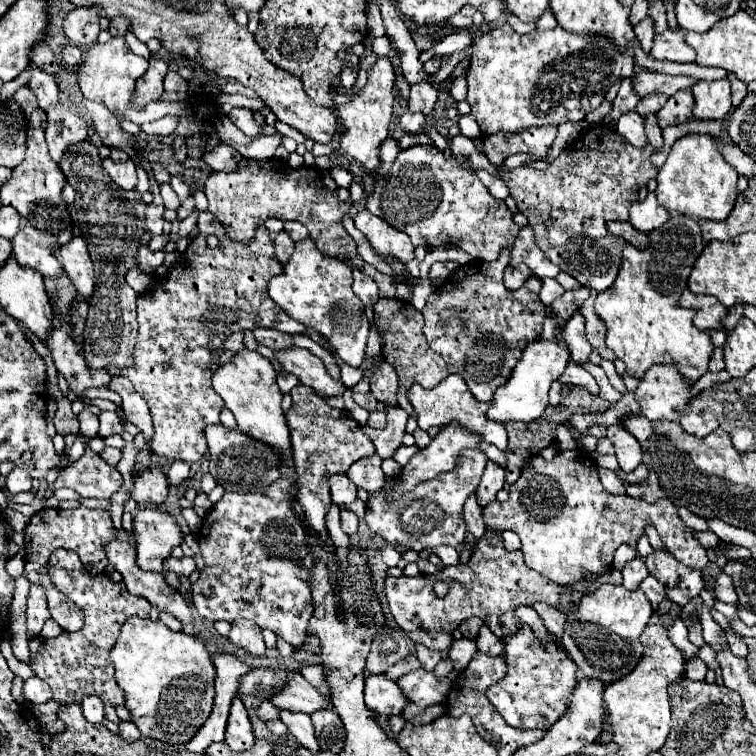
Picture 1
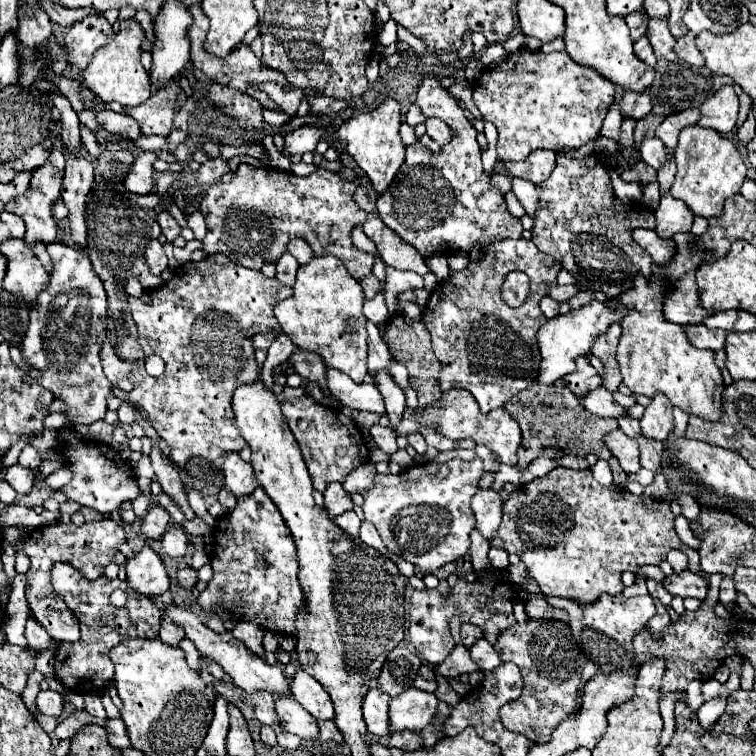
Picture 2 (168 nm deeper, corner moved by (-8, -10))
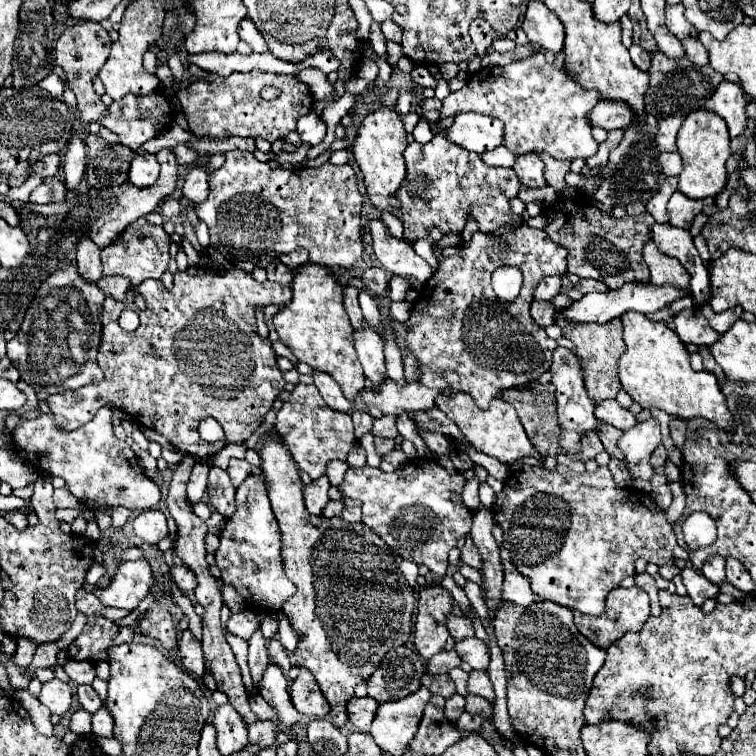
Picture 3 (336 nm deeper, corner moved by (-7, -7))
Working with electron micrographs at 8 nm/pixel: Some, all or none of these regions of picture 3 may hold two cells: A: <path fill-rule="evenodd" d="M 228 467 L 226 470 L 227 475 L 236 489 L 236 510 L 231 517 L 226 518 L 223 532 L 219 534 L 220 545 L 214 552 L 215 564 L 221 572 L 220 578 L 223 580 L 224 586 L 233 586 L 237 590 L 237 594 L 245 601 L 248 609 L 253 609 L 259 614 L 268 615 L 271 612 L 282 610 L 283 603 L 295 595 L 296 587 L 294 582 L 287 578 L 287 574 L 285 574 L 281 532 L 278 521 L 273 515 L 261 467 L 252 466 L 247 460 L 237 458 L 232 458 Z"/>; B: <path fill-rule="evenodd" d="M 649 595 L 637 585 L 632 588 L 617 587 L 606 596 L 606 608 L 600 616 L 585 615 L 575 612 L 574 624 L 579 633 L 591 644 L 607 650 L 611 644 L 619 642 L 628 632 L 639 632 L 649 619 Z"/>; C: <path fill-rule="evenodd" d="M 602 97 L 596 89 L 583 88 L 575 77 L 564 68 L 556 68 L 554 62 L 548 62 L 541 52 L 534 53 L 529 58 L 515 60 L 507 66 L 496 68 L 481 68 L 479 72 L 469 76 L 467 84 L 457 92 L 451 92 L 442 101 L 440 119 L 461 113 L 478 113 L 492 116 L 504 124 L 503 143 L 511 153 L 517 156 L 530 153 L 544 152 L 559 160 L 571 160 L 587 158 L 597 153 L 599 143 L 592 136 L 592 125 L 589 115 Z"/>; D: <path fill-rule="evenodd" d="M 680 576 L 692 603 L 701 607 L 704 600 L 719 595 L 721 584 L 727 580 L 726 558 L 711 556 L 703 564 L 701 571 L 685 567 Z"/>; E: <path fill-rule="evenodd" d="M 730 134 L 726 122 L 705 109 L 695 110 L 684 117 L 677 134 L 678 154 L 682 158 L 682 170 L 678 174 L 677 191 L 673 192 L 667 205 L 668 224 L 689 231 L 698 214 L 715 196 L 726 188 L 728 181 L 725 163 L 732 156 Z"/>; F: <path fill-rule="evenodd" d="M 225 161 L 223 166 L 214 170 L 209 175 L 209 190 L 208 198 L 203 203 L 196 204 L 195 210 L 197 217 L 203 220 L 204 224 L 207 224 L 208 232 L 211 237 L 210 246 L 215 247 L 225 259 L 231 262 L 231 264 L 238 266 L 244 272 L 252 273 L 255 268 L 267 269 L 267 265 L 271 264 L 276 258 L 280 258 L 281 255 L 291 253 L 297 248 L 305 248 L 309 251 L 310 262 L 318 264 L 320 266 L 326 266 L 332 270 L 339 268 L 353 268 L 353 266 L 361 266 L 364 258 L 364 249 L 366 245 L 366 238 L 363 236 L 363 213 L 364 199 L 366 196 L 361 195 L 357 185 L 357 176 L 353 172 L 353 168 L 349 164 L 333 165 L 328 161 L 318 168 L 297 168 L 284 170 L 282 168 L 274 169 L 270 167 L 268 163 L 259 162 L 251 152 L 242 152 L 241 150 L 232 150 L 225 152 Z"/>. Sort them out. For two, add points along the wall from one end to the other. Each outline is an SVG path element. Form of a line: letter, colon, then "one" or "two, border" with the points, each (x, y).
A: two, border (261, 475), (251, 474), (235, 488)
B: one
C: one
D: two, border (699, 573), (702, 573), (719, 587)
E: two, border (677, 191), (680, 191), (688, 198), (707, 198), (710, 200)
F: one

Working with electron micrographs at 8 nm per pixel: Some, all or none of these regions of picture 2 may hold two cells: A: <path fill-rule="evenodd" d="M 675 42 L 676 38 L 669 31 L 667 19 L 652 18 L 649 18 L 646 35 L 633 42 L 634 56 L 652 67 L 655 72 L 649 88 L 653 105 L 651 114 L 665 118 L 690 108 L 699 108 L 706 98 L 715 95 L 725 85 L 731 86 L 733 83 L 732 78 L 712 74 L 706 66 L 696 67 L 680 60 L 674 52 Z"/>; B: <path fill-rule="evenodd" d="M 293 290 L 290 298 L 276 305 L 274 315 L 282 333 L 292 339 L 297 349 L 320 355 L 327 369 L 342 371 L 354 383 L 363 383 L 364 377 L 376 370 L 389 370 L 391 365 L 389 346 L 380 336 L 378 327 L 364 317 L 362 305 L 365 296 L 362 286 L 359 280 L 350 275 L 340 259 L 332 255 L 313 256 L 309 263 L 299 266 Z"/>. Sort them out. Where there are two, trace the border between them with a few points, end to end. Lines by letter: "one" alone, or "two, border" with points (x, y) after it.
A: two, border (647, 35), (656, 59), (653, 68)
B: two, border (367, 321), (364, 324), (364, 328), (366, 332), (366, 364), (369, 372)

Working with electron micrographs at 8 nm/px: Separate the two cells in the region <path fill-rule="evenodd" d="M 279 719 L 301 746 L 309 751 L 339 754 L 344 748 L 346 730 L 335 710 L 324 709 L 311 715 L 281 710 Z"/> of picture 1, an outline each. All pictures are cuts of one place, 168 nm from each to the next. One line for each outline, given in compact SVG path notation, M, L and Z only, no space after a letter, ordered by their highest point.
M324 709L311 713L310 717L320 750L339 754L345 745L346 730L338 712Z
M281 710L279 719L284 722L287 730L301 743L301 746L314 753L319 753L320 745L310 715Z

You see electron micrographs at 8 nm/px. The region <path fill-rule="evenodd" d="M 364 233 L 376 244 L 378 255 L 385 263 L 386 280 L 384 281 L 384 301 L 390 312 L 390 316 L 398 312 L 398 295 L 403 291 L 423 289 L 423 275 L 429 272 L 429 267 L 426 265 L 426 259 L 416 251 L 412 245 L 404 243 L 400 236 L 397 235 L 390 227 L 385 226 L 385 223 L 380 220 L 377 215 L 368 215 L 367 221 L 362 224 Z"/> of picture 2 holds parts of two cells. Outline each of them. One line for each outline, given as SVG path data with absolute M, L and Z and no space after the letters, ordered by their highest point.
M368 215L367 221L362 224L364 233L376 244L378 255L385 265L404 272L417 273L418 276L426 275L429 267L426 265L426 259L416 251L412 245L404 243L400 236L397 235L390 227L380 220L377 215Z
M386 266L386 280L384 281L384 301L390 316L398 312L398 295L403 291L423 289L424 281L417 273L404 272Z

